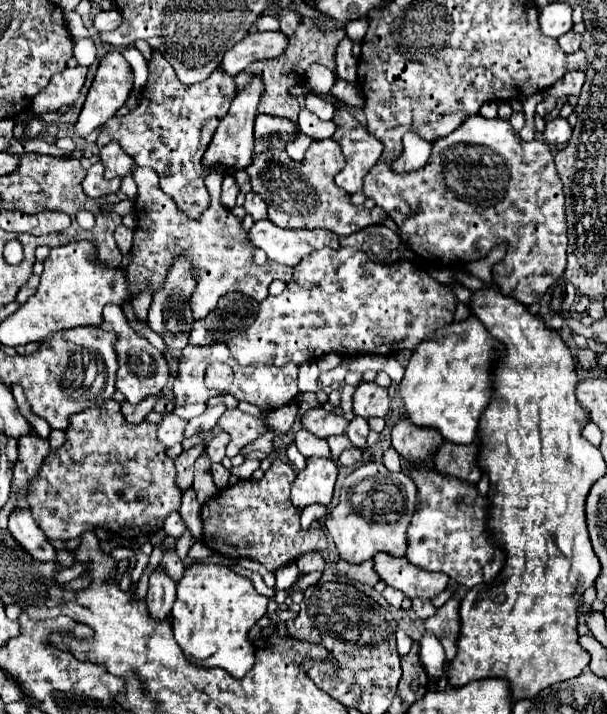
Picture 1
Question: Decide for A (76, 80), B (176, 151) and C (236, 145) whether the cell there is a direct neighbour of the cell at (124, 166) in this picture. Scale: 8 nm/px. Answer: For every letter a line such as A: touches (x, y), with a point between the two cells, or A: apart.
A: apart
B: touches (121, 147)
C: apart

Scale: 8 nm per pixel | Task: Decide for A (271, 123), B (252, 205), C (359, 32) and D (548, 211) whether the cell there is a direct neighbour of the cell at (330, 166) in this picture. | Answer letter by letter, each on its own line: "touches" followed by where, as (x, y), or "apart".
A: touches (269, 151)
B: touches (262, 200)
C: apart
D: touches (382, 209)

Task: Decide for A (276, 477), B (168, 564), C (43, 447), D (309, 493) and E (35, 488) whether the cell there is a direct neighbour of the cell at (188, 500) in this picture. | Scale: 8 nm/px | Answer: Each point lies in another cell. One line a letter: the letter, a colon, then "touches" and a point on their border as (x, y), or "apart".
A: touches (200, 521)
B: apart
C: apart
D: apart
E: touches (180, 500)

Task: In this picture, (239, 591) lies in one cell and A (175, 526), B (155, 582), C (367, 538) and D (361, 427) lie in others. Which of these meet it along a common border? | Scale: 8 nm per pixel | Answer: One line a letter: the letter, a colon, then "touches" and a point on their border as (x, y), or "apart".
A: apart
B: touches (174, 599)
C: apart
D: apart

